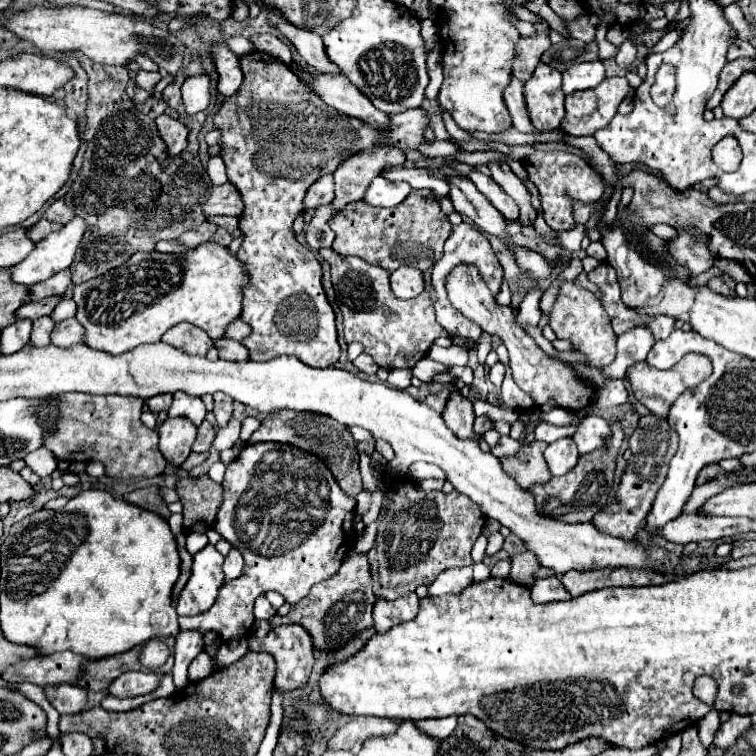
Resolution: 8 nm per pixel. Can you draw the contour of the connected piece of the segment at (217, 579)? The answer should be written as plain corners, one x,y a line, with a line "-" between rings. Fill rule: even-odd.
212,544
204,546
200,552
194,554
192,576
176,604
176,612
180,616
194,616
198,612
206,612
214,604
218,590
224,584
222,562
224,556

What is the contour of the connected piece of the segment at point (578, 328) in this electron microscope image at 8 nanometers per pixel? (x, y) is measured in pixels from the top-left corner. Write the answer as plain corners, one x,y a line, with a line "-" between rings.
564,282
560,296
550,312
550,328
558,338
570,340
574,350
582,352
588,358
590,366
604,368
616,358
616,334
610,326
610,316
602,308
600,300
590,292
578,286
576,282

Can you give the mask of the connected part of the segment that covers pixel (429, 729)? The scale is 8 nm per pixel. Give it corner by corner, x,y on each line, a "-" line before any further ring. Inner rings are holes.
452,716
452,718
442,718
442,720
420,720
416,726
420,730
424,730
426,734
442,740
442,738
448,738
450,732
456,728
458,720

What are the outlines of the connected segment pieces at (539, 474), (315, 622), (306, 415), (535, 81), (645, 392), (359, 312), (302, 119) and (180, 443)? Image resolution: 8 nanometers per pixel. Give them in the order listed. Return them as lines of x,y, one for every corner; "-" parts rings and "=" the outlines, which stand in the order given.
534,440
532,444
524,446
516,456
500,460
504,472
514,478
514,482
518,482
522,490
528,490
536,482
546,482
552,478
550,468
544,460
546,446
546,442
=
350,550
340,566
340,570
330,576
328,580
322,580
314,584
306,598
302,598
296,606
292,606
288,616
274,616
270,622
272,626
280,624
302,624
308,628
310,634
314,634
314,646
322,650
334,650
342,646
344,642
352,638
362,628
372,626
372,606
376,602
376,596
372,592
372,572
366,554
358,554
=
294,410
272,412
266,420
262,420
262,426
248,440
248,444
256,444
256,442
280,442
280,444
290,444
306,452
312,452
326,462
326,466
334,472
334,478
338,480
340,488
344,488
344,492
356,496
362,490
356,440
352,438
346,426
338,424
326,414
322,416
316,412
294,412
=
540,62
532,78
524,84
526,106
532,118
532,124
538,130
554,130
564,118
564,98
566,94
560,88
562,76
556,68
=
686,354
674,368
670,370
656,370
646,362
638,362
628,370
628,380
634,390
634,396
656,416
666,418
670,412
670,404
690,386
697,386
706,380
712,373
712,364
702,354
=
324,248
320,254
332,268
336,300
344,316
346,342
360,342
364,352
370,354
380,368
414,368
438,336
448,336
436,322
434,302
428,292
422,292
412,300
400,300
390,290
390,278
384,268
368,264
356,256
352,256
350,264
350,260
336,254
332,248
=
252,52
240,58
240,66
244,72
244,82
236,96
224,100
214,116
214,126
222,130
220,156
226,164
228,180
242,192
242,200
246,204
240,216
242,246
238,250
238,258
250,268
252,274
252,282
250,288
246,288
246,300
242,310
242,320
252,328
252,334
242,344
250,350
250,358
254,362
268,362
282,354
290,354
306,366
328,368
334,366
340,356
334,310
322,288
322,266
316,260
312,248
298,242
292,230
292,222
304,208
304,194
310,184
320,176
334,172
334,168
338,168
338,164
342,164
354,152
386,142
398,148
416,148
426,154
426,150
434,146
422,144
422,140
426,140
424,132
430,128
430,120
424,108
394,114
390,116
394,120
390,136
378,136
378,132
374,132
370,124
362,124
362,120
354,120
350,116
334,112
334,108
330,108
322,98
310,92
310,88
302,80
298,80
298,76
278,58
264,52
=
168,418
160,428
160,450
168,456
168,462
182,464
192,452
192,444
196,438
196,426
188,418

